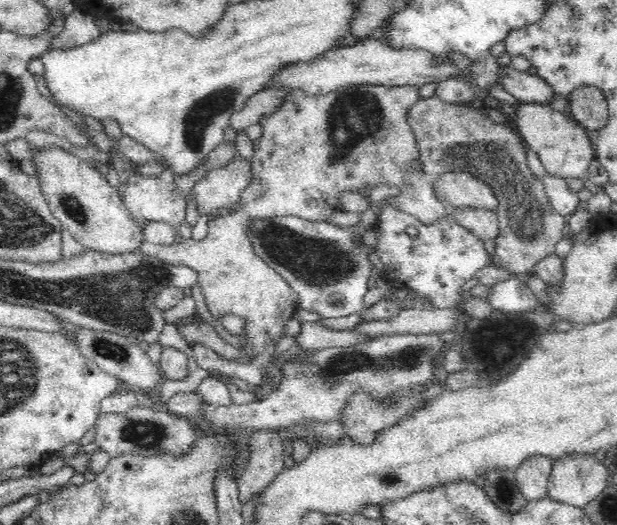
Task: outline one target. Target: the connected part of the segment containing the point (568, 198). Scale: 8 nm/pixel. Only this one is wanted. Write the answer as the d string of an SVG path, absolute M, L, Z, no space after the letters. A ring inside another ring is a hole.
M549 174L544 175L541 181L553 211L566 219L574 214L580 205L580 199L571 191L568 183L563 178Z

